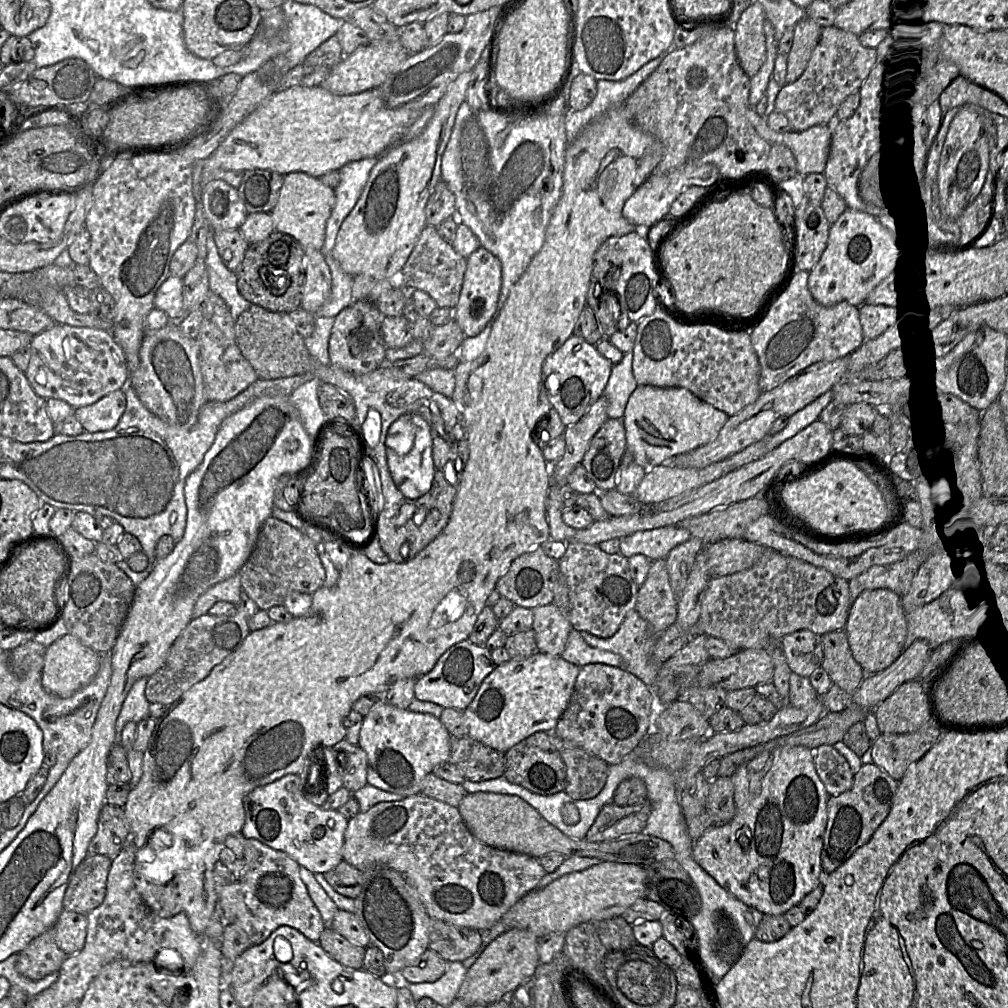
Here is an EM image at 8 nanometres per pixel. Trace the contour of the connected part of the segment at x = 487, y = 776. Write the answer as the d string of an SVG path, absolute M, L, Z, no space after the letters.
M469 736L451 737L449 762L465 779L481 782L503 776L505 753Z

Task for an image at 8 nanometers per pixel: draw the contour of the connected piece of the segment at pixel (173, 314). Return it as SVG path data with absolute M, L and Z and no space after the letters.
M170 275L158 288L154 307L164 311L171 321L179 321L184 317L183 278Z

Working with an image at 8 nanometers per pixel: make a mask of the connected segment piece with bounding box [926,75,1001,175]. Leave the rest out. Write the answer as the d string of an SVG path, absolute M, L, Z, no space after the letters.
M963 75L957 76L944 90L936 93L931 100L936 100L940 120L943 116L943 124L939 124L938 133L930 151L926 175L929 173L931 164L938 166L940 150L949 124L959 107L964 104L975 104L999 115L998 107L1001 107L1000 99L993 92L977 85Z

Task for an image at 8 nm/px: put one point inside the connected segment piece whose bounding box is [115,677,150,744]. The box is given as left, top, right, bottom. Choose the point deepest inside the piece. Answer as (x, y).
(135, 707)

